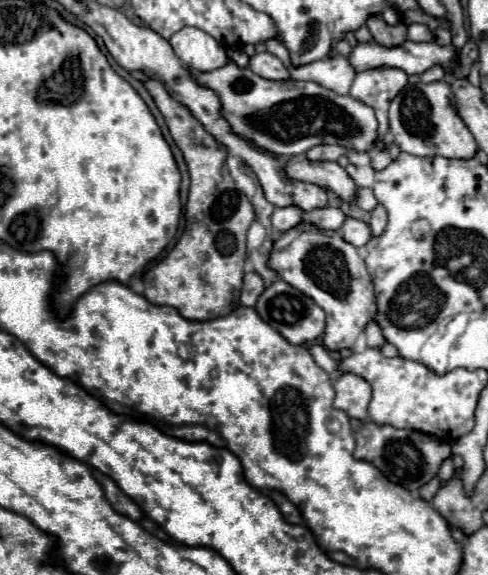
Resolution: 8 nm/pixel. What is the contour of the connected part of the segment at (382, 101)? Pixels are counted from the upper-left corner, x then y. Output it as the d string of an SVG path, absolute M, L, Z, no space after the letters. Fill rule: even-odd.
M375 67L359 71L355 75L349 95L375 109L375 117L379 121L377 129L379 141L383 141L389 131L389 121L387 121L389 103L405 85L407 85L407 73L395 67Z

